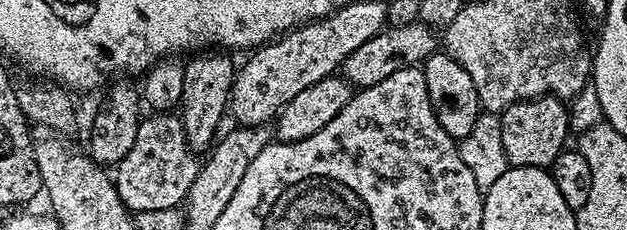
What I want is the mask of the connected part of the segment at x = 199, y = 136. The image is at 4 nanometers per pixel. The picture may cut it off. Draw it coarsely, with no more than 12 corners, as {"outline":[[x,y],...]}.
{"outline":[[198,53],[184,63],[180,118],[198,153],[215,142],[236,63]]}

